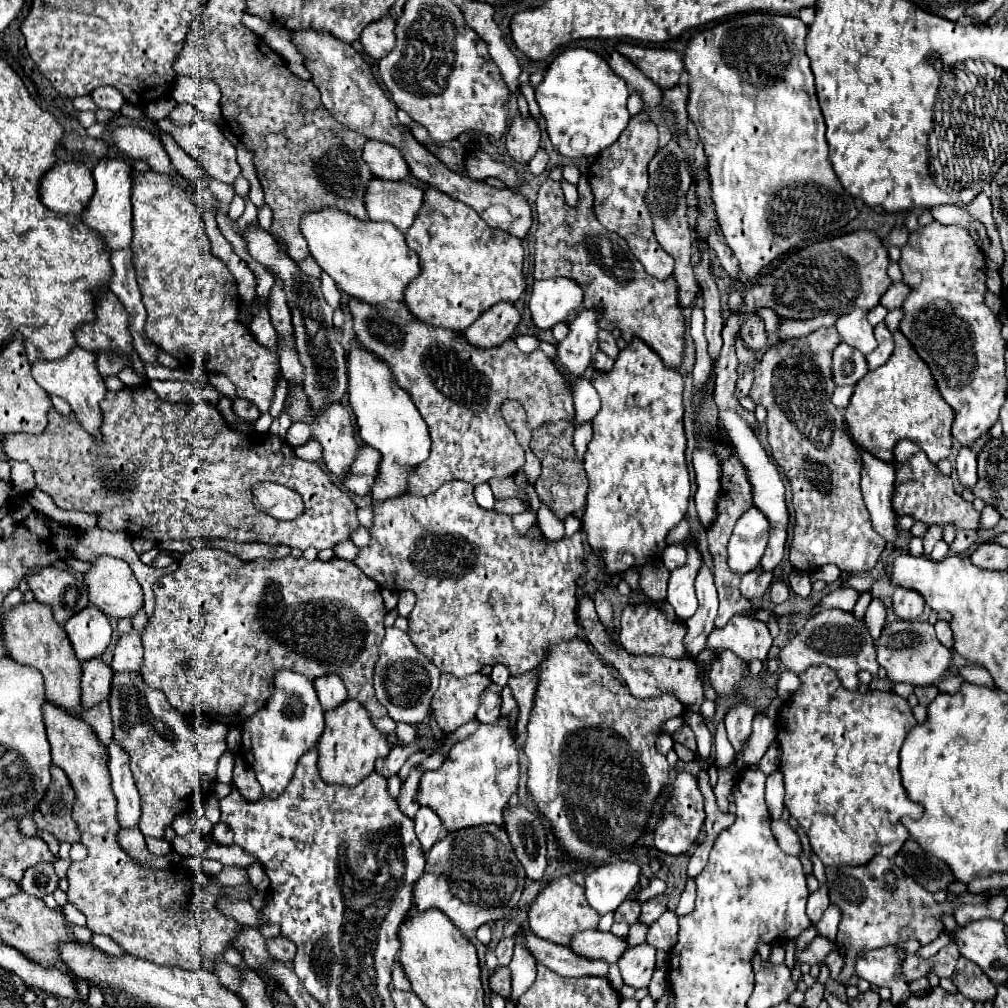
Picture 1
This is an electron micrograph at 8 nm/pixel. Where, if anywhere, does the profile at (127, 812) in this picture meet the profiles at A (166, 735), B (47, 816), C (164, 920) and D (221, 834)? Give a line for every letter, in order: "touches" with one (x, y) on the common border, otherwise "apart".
A: touches (132, 777)
B: apart
C: touches (112, 788)
D: apart

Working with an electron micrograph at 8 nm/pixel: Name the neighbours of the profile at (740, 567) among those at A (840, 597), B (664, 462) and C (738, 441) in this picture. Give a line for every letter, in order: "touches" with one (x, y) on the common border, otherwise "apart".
A: apart
B: apart
C: touches (768, 532)

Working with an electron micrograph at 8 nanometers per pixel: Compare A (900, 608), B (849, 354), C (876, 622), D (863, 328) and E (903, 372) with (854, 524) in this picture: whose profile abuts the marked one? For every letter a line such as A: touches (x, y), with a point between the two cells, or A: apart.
A: apart
B: touches (831, 364)
C: apart
D: touches (837, 332)
E: touches (853, 440)

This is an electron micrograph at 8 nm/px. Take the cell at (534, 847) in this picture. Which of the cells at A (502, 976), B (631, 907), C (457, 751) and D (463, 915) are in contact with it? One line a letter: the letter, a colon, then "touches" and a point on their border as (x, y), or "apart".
A: apart
B: apart
C: touches (502, 813)
D: touches (514, 852)

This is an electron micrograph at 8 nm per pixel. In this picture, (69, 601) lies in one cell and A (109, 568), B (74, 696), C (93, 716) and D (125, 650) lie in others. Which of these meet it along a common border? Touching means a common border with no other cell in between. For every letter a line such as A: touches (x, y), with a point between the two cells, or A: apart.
A: touches (86, 592)
B: touches (51, 611)
C: apart
D: apart

